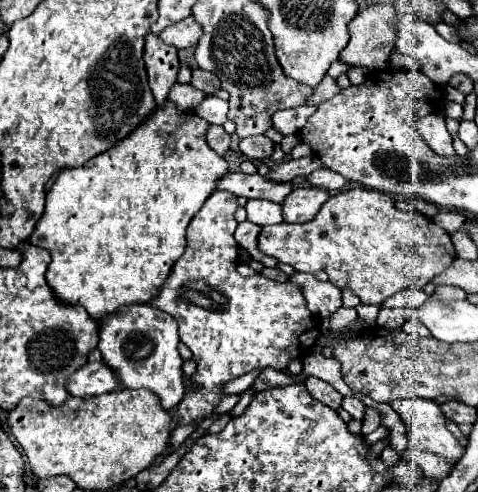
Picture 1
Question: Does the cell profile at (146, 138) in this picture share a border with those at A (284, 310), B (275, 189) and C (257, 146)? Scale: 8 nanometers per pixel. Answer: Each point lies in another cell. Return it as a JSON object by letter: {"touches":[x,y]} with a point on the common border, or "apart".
{"A":{"touches":[185,243]},"B":{"touches":[219,179]},"C":"apart"}

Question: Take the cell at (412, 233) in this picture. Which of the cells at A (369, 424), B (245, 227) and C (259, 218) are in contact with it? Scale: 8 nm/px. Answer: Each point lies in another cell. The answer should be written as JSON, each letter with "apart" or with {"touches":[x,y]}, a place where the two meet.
{"A":"apart","B":{"touches":[261,251]},"C":{"touches":[272,224]}}

